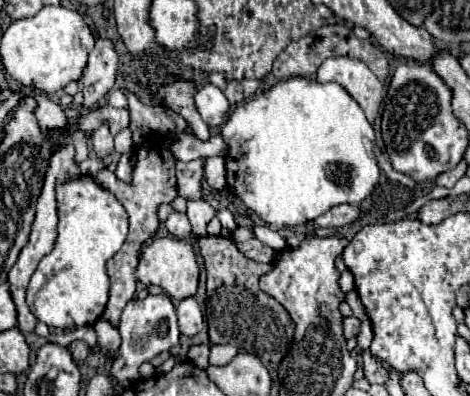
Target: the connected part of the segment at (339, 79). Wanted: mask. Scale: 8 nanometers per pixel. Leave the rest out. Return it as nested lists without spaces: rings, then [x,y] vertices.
[[[344,56],[328,58],[320,64],[316,80],[322,84],[326,82],[340,84],[360,104],[368,122],[374,122],[374,118],[379,115],[382,104],[382,82],[364,62]]]

